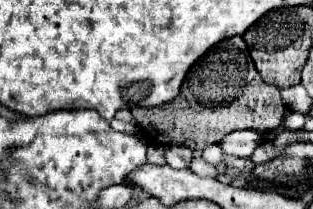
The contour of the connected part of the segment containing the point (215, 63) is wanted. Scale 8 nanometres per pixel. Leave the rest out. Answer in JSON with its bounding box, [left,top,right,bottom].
[131,36,285,150]

